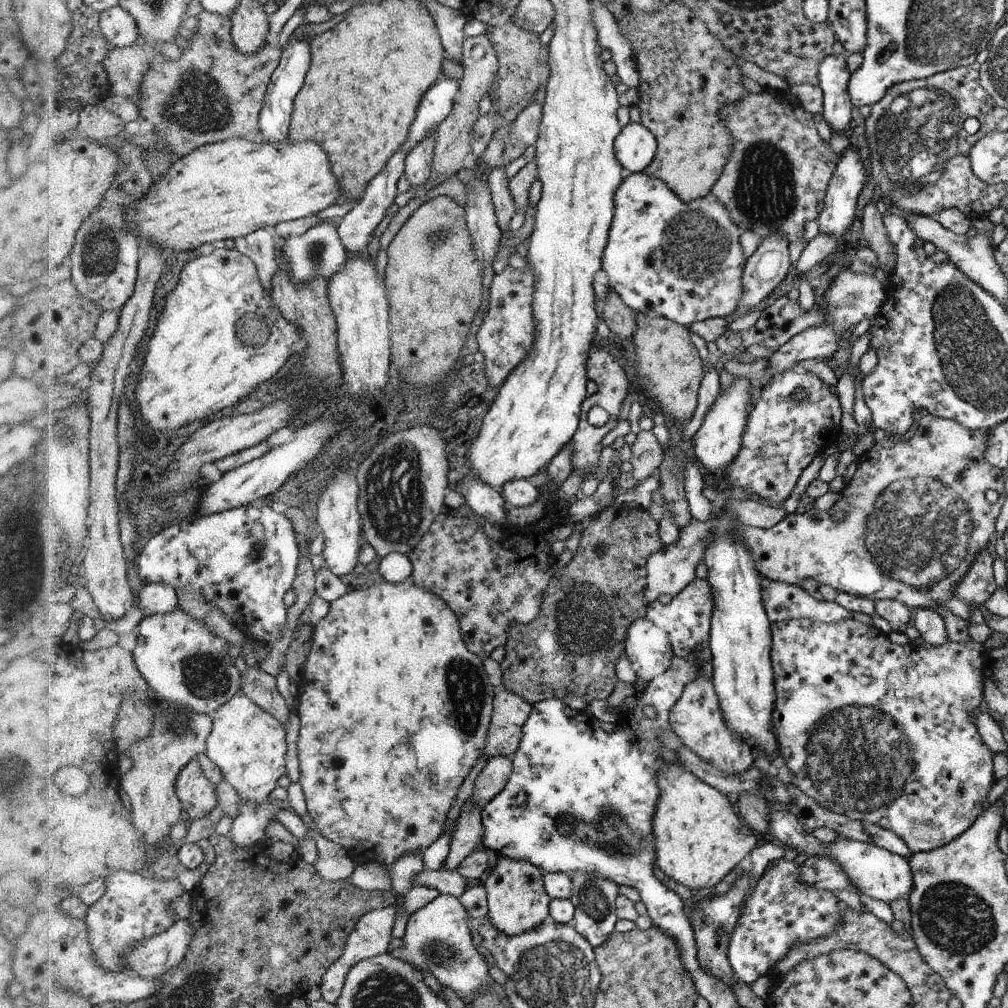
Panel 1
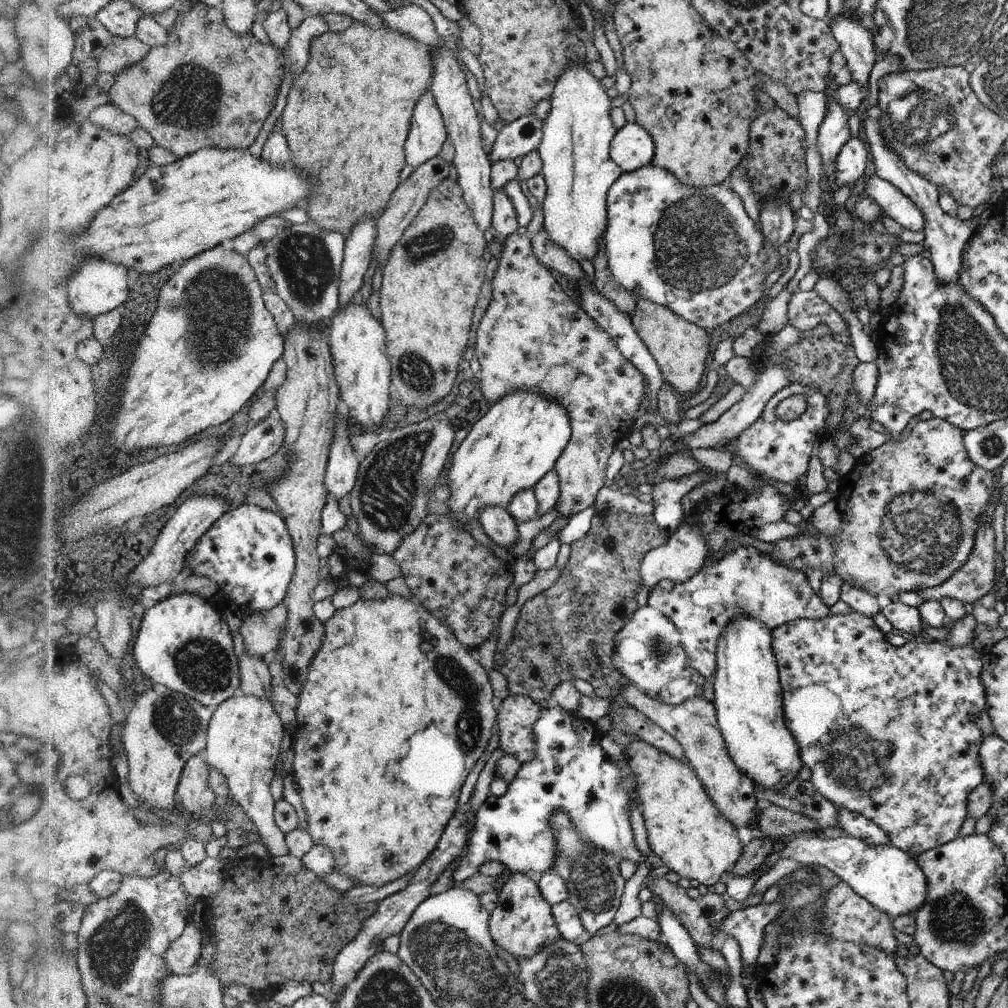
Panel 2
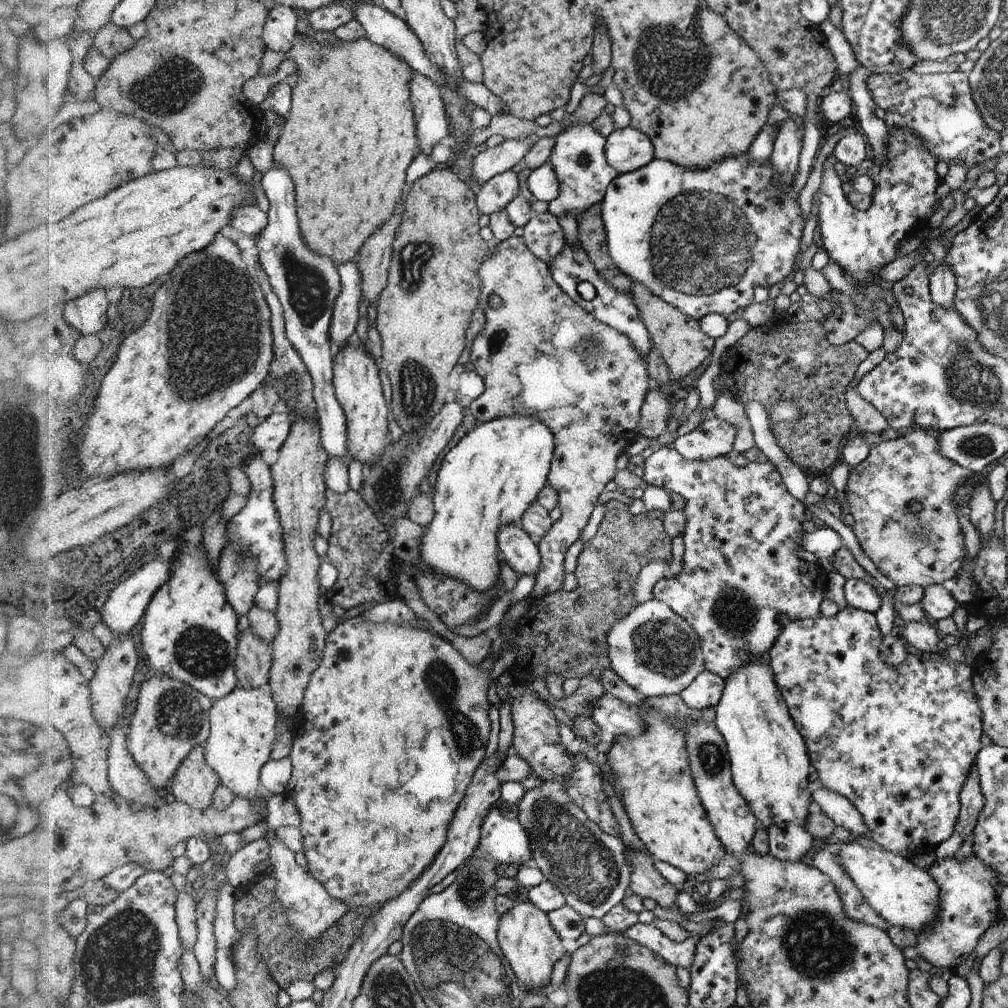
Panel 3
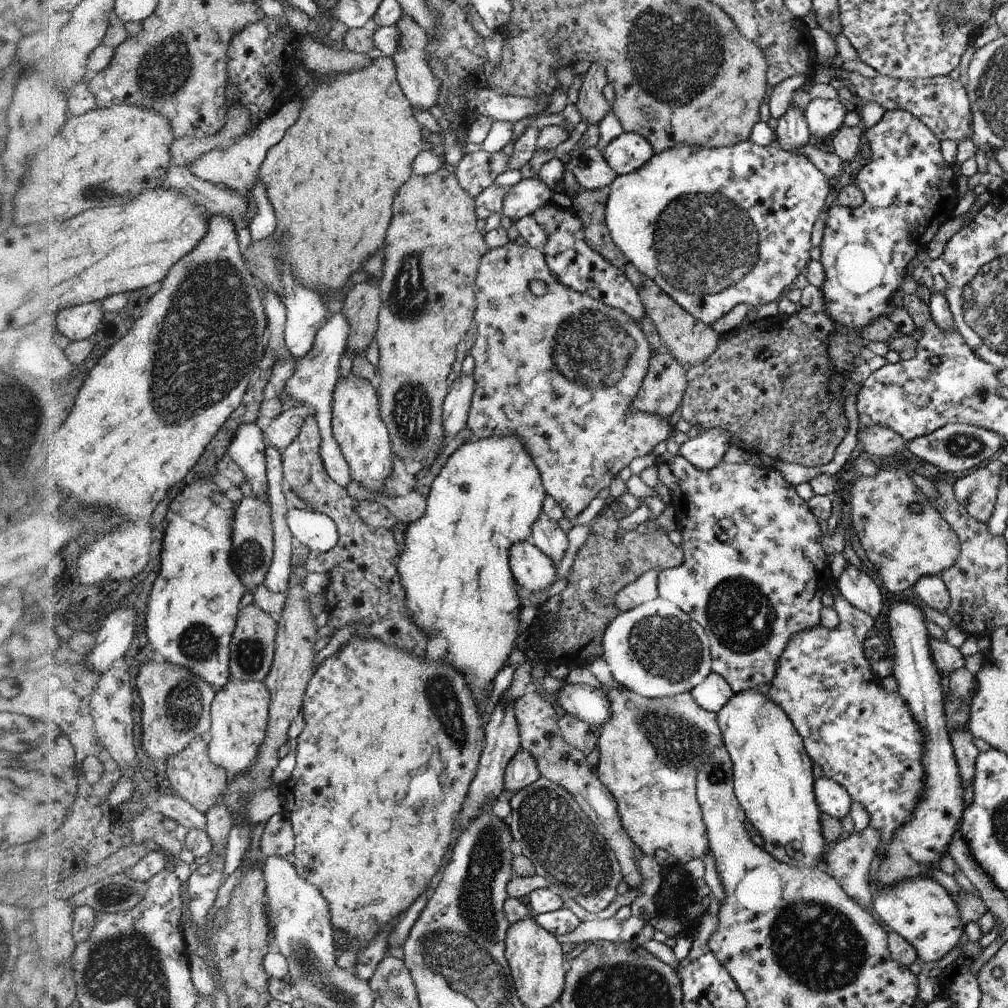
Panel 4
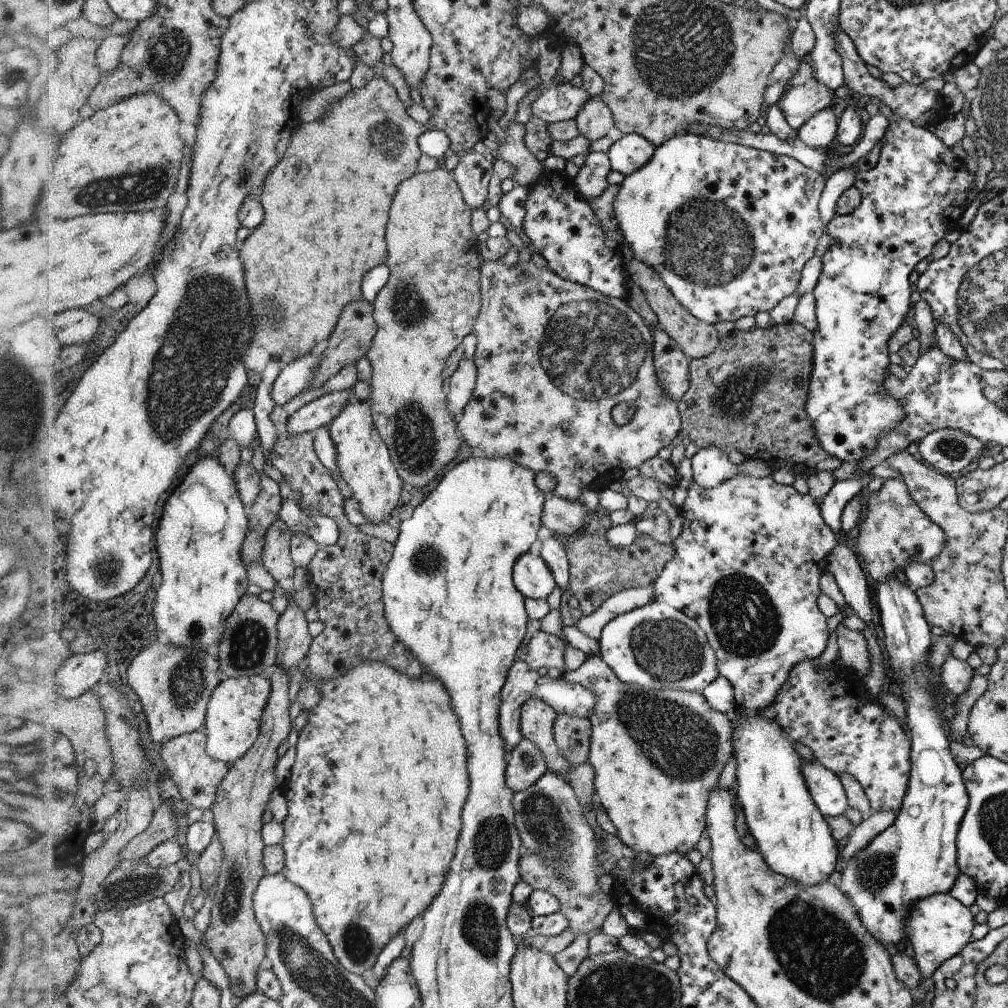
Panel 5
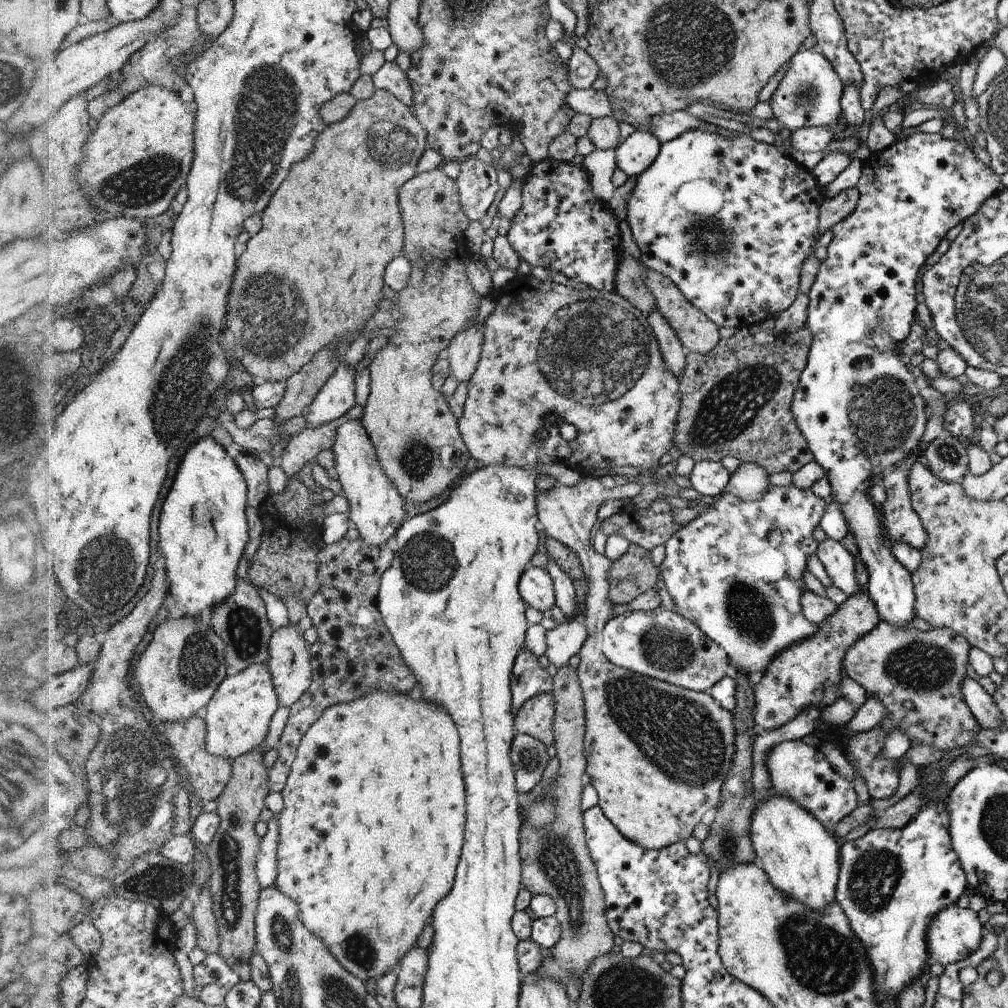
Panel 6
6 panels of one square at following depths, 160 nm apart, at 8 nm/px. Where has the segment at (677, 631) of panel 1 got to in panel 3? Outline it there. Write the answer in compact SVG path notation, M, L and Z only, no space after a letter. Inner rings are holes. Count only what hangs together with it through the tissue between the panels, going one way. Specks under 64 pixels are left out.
M662 446L657 452L646 458L643 466L645 475L644 481L647 485L663 487L669 491L675 491L685 500L683 508L686 514L686 523L684 532L680 534L684 539L685 551L683 554L682 570L673 578L662 577L652 587L652 598L664 601L678 616L684 617L695 631L699 633L699 639L702 641L703 659L706 661L706 671L713 672L726 680L737 669L742 667L749 659L768 658L767 652L775 646L776 639L783 632L783 628L788 623L794 623L799 620L816 618L821 615L822 602L826 598L825 590L827 587L828 572L818 562L808 562L798 556L798 552L803 550L801 540L803 534L802 520L806 520L806 510L797 498L794 498L784 482L780 473L776 471L770 461L749 462L746 466L735 466L727 457L716 457L707 461L688 460L671 446Z

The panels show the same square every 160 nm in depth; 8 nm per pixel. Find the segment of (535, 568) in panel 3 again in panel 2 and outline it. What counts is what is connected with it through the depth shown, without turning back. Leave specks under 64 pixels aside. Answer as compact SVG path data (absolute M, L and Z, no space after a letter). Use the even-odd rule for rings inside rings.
M484 506L479 512L478 522L492 541L509 549L519 537L518 522L502 506Z

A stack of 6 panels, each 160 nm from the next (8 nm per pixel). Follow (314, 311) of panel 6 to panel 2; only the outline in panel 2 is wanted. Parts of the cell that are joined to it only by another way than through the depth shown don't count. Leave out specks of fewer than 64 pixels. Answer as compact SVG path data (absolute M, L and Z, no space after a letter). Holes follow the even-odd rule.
M355 21L344 32L329 31L312 40L308 64L292 86L283 115L293 165L312 170L312 176L318 176L316 196L305 208L310 216L308 222L324 230L336 229L346 239L362 218L379 218L385 213L388 200L399 188L400 172L407 166L406 143L415 108L434 78L435 64L429 48L387 25L370 28Z

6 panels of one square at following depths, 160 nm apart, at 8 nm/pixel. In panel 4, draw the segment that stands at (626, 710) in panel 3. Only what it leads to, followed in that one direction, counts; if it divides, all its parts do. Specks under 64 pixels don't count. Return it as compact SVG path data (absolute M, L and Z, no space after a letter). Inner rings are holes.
M567 682L559 692L555 692L556 704L559 704L566 713L582 719L591 725L601 726L610 718L607 690L594 688L589 685L572 684Z

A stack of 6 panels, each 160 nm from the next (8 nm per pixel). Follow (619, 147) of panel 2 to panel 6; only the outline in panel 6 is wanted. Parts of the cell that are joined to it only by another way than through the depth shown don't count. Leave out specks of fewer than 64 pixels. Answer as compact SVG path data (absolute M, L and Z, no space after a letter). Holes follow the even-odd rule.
M636 130L615 150L615 161L629 177L643 174L659 156L662 142L648 130Z

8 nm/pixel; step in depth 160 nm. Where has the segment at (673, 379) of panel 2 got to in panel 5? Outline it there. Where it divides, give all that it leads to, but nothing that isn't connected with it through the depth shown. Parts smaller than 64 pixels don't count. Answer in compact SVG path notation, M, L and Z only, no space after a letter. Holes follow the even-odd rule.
M626 241L621 243L623 244L621 252L623 253L623 263L627 276L644 291L648 304L656 313L658 326L664 329L668 336L672 337L672 340L675 340L676 346L682 349L690 360L711 355L719 344L718 331L714 325L698 320L687 308L684 308L672 294L671 289L666 286L662 277L653 268L646 266L645 262L638 260L632 247Z

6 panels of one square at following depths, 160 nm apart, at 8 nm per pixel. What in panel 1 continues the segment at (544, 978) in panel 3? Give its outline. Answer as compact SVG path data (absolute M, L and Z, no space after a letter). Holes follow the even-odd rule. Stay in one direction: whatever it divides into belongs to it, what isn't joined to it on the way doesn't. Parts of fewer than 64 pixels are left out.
M495 857L490 870L487 872L482 884L487 890L488 912L486 919L506 936L515 937L522 933L536 930L549 918L548 904L550 897L544 892L542 872L528 861L513 861L508 857Z

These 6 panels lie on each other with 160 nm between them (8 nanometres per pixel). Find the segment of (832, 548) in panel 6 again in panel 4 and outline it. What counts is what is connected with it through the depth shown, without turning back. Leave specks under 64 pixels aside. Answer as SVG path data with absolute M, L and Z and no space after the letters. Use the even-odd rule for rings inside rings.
M848 562L836 579L837 589L850 604L855 605L868 616L878 617L884 598L882 592L866 572Z

